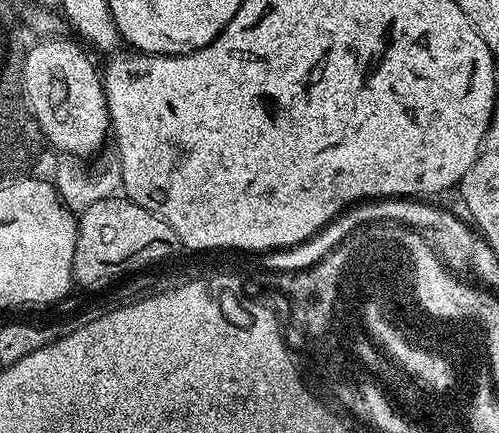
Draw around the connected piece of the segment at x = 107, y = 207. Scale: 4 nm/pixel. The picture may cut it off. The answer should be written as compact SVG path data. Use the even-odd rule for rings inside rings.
M110 196L91 204L87 209L80 211L76 223L77 239L73 257L73 280L78 287L86 286L89 290L97 290L100 286L109 286L116 278L121 280L126 276L136 275L149 268L152 262L161 262L179 250L177 234L162 218L147 212L147 208L130 202L124 196Z

